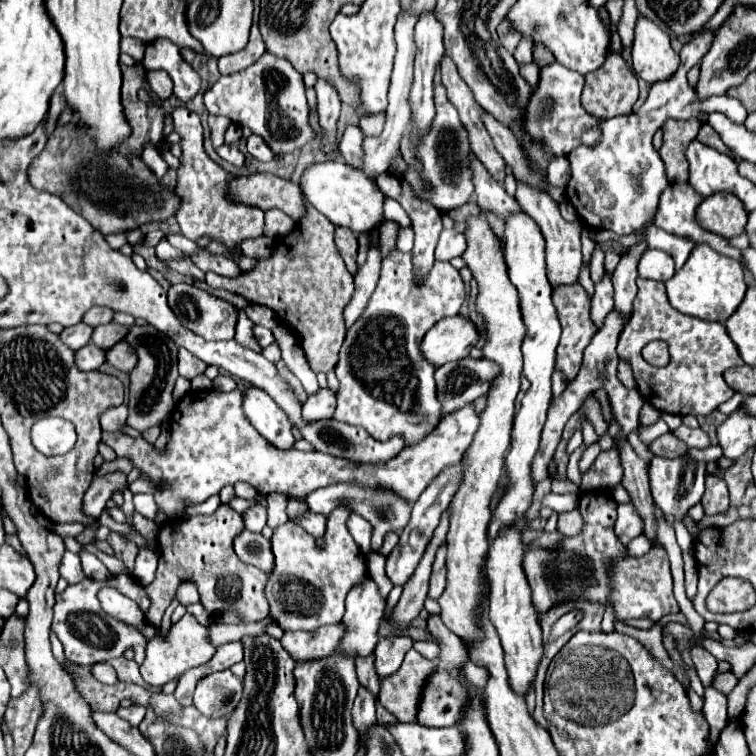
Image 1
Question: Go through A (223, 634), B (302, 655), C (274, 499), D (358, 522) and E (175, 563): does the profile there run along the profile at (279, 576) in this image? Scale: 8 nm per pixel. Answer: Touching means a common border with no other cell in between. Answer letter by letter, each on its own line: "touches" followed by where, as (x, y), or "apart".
A: touches (273, 618)
B: touches (312, 629)
C: touches (281, 524)
D: touches (352, 537)
E: touches (265, 595)

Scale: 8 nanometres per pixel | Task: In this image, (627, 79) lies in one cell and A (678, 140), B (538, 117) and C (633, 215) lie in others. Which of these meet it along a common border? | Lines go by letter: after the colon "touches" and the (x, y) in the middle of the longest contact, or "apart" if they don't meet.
A: apart
B: touches (582, 105)
C: touches (616, 115)

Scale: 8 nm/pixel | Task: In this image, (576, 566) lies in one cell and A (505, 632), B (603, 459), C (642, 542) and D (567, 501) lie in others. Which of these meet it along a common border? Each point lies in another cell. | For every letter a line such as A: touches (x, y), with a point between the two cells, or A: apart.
A: touches (528, 583)
B: touches (595, 490)
C: touches (638, 555)
D: touches (579, 501)

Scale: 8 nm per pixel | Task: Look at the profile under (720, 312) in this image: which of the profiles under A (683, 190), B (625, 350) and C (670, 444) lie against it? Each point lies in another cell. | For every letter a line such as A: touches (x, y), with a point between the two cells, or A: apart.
A: touches (719, 251)
B: touches (686, 313)
C: apart

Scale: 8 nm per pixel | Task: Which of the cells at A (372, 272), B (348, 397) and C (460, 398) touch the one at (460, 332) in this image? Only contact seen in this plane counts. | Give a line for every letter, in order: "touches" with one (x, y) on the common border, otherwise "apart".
A: apart
B: touches (425, 334)
C: touches (452, 361)

